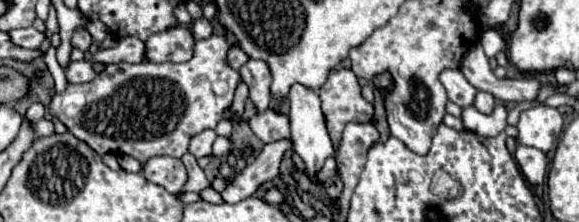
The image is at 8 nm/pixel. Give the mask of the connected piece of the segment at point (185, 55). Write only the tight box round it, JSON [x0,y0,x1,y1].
[147,26,195,62]

